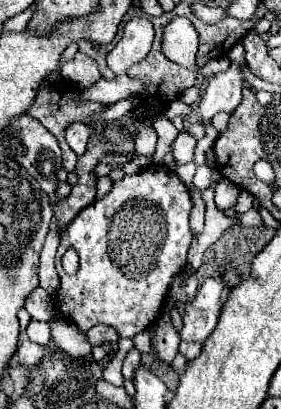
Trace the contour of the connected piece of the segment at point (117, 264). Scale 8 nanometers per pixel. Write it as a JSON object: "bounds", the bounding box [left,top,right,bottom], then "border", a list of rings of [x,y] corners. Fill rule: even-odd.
{"bounds":[56,164,192,338],"border":[[[154,164],[138,174],[130,174],[120,182],[114,182],[112,190],[104,198],[94,200],[90,206],[86,206],[64,230],[56,252],[56,268],[60,276],[56,310],[62,314],[62,318],[76,324],[82,332],[96,324],[112,326],[120,338],[134,338],[152,322],[156,322],[176,276],[188,264],[186,256],[192,242],[188,220],[190,208],[192,204],[188,188],[180,182],[180,178],[174,172]],[[68,248],[74,248],[80,256],[80,268],[74,276],[68,276],[60,264],[60,258]]]}

